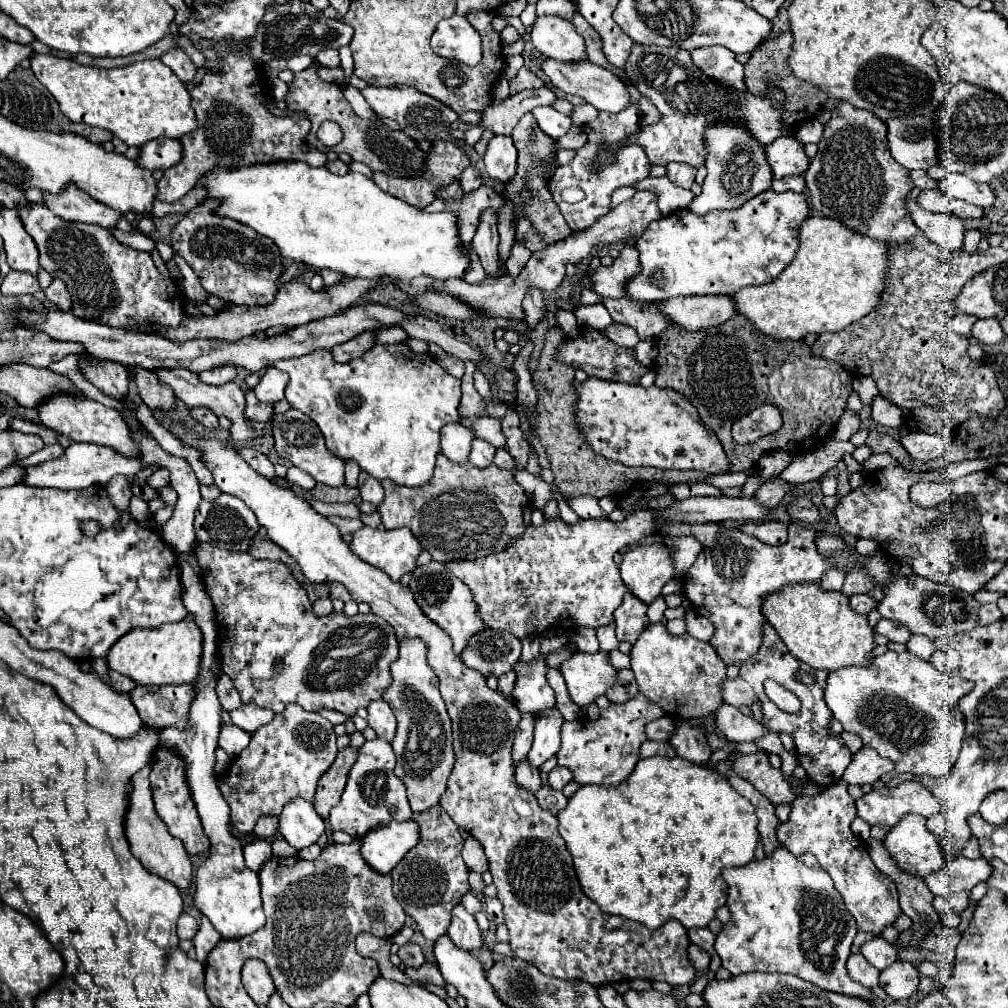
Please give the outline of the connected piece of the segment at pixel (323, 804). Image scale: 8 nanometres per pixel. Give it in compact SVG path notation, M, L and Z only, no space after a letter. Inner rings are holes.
M343 748L337 754L335 762L325 772L325 776L321 776L317 792L315 792L315 798L313 798L313 806L315 806L317 814L323 820L327 820L329 818L329 810L333 806L337 806L337 802L339 802L339 798L343 794L345 782L347 782L347 772L349 772L351 764L355 762L355 758L357 758L357 750Z

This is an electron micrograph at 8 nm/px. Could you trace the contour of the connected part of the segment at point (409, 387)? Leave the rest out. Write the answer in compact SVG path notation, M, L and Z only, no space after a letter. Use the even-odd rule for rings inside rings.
M377 344L373 346L369 352L365 352L361 358L357 360L349 360L345 364L335 362L333 354L329 350L321 350L321 352L311 352L307 356L301 358L287 358L287 360L277 360L277 364L273 364L277 370L283 370L289 374L289 384L285 388L285 398L289 400L289 404L297 410L301 410L303 414L307 414L321 430L321 434L325 436L325 444L329 448L329 452L333 452L333 456L341 458L341 460L355 460L361 470L365 470L367 474L371 474L377 480L391 480L395 484L403 484L403 486L421 486L425 482L431 480L433 476L433 466L435 466L435 456L441 450L439 448L439 430L449 424L449 422L459 422L459 402L461 402L461 380L451 376L449 372L445 372L431 354L415 354L407 344Z

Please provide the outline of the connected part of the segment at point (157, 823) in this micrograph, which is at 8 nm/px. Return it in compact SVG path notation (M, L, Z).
M149 768L139 770L131 778L129 804L127 804L127 812L125 812L125 836L131 844L133 856L137 856L143 862L143 866L149 868L149 872L169 880L171 884L175 884L177 888L181 888L185 892L191 892L193 866L191 866L189 854L185 852L181 840L177 840L175 836L169 834L169 830L165 828L165 822L157 816L157 812L153 808L151 786L149 786Z

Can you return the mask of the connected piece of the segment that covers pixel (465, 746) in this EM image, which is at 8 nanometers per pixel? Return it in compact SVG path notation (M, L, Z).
M175 426L175 434L185 444L203 452L203 460L213 472L221 492L241 498L253 510L259 524L267 528L269 538L297 560L311 582L341 582L355 602L367 602L373 614L387 620L395 628L397 638L417 636L427 642L429 664L441 678L441 694L453 722L455 768L439 804L451 820L485 850L489 872L497 886L497 898L503 904L513 954L535 964L547 976L561 980L581 978L593 986L635 978L663 980L671 986L693 982L697 970L687 958L689 938L679 920L669 920L651 932L639 924L639 938L631 938L627 946L599 948L601 936L609 930L625 928L627 920L601 912L601 908L581 892L573 856L559 834L557 818L541 810L537 798L515 784L511 744L513 728L517 728L517 720L521 718L519 708L501 692L491 690L479 672L467 668L463 660L453 654L449 636L425 618L409 586L393 582L379 568L357 560L327 518L317 514L305 500L293 496L293 492L257 474L229 444L197 440L197 436L185 432L183 426Z

